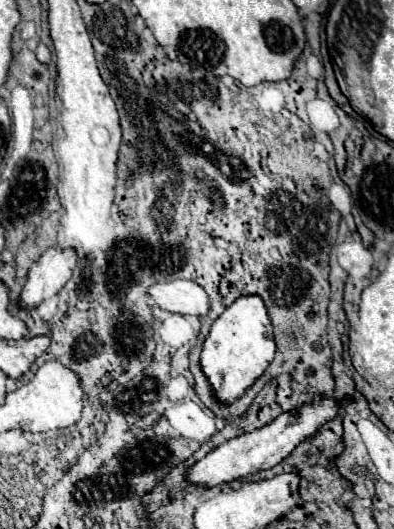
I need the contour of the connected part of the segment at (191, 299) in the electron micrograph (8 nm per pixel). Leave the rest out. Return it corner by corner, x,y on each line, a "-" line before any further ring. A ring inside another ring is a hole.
165,281
147,289
155,305
181,315
205,315
209,311
209,297
205,289
193,281

